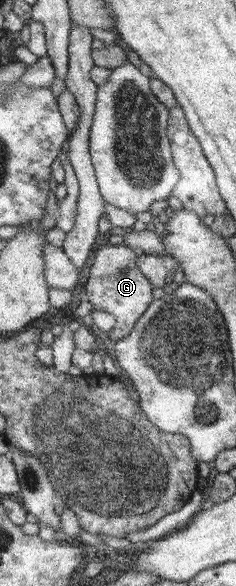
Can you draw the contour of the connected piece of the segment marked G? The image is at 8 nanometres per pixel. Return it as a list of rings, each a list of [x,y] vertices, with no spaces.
[[[107,244],[95,253],[95,260],[89,269],[89,278],[85,285],[83,295],[90,300],[96,310],[107,311],[116,317],[116,325],[108,334],[113,343],[128,337],[138,323],[138,320],[148,311],[154,301],[154,288],[156,287],[138,265],[136,252],[121,244]]]

